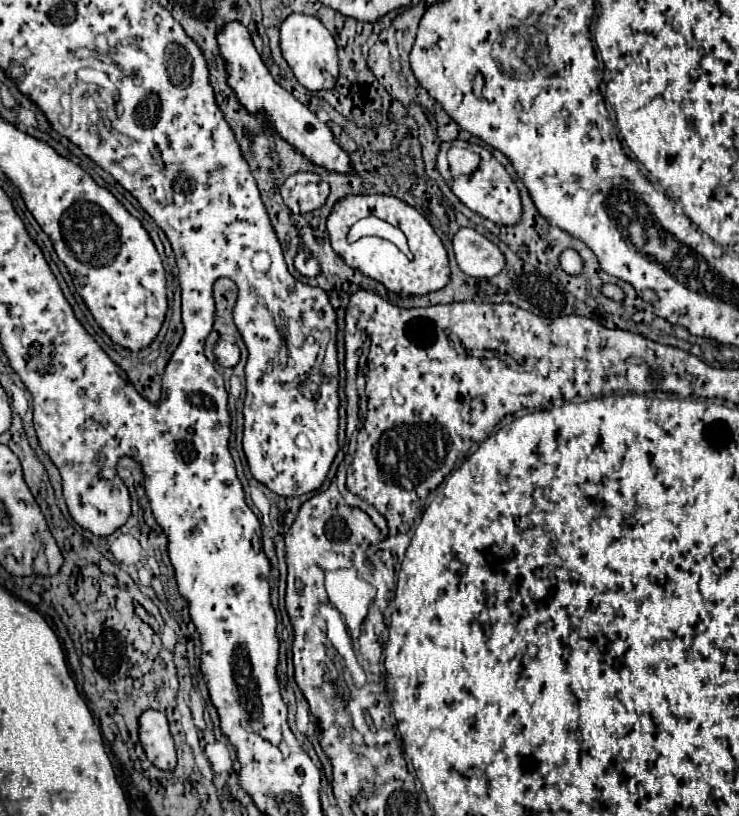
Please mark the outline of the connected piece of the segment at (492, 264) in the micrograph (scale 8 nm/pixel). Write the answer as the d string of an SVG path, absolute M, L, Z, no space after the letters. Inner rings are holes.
M460 227L452 239L452 245L458 267L470 277L490 279L498 275L506 265L498 245L474 229Z

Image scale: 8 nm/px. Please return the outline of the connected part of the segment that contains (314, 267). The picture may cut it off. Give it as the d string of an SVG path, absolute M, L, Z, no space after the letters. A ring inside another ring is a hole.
M298 251L294 259L294 267L300 275L306 275L306 277L316 277L320 273L317 260L308 251Z

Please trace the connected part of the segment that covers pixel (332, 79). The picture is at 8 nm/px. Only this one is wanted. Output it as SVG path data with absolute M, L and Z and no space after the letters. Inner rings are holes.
M292 13L280 25L280 47L282 47L282 57L286 59L294 77L308 91L322 91L322 89L330 91L336 87L336 79L338 79L336 43L334 37L328 33L328 29L316 17Z

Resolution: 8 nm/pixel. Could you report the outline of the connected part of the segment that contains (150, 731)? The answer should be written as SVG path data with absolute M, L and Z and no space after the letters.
M146 711L140 717L140 741L144 745L146 757L158 769L176 767L176 749L172 735L168 731L166 715L160 711Z

